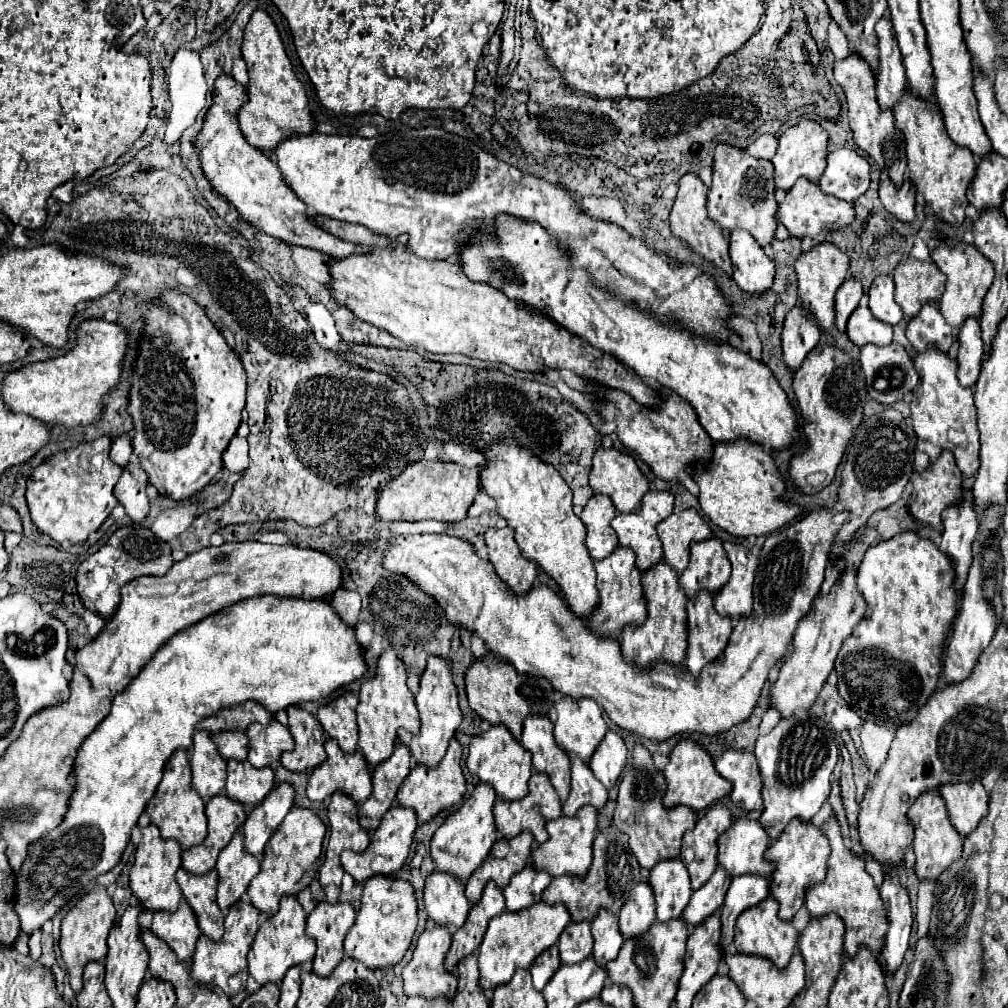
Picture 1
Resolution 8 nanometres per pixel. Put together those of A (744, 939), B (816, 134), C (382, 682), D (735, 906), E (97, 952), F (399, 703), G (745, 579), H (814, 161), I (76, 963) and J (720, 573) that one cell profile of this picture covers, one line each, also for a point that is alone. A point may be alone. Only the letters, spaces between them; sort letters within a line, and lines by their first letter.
A
B H
C F
D
E I
G
J

